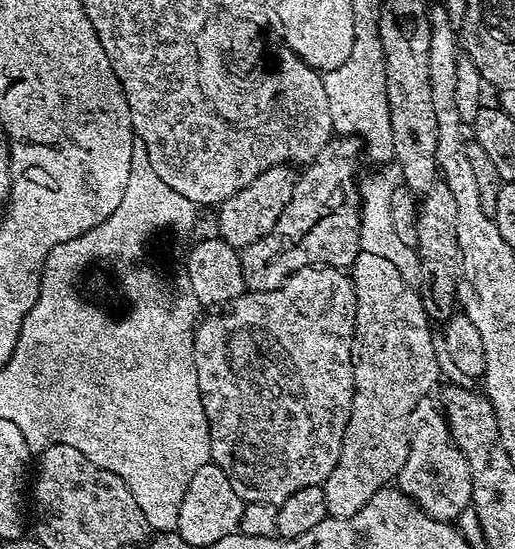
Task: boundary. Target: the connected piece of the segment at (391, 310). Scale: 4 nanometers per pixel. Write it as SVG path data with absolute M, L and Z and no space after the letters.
M358 253L351 267L351 281L353 292L355 294L355 328L353 329L353 343L351 344L351 364L353 365L353 399L349 409L349 419L345 425L345 431L341 437L341 451L339 460L335 468L331 468L331 476L327 476L325 481L325 500L327 506L327 515L331 518L350 518L359 512L380 490L386 489L396 479L398 472L403 468L407 452L409 451L409 414L415 408L415 404L420 398L426 397L430 393L429 389L437 380L437 370L439 374L439 350L435 345L435 334L429 331L431 320L426 317L425 309L421 303L420 293L414 287L408 286L403 282L397 268L388 260L383 260L380 256L373 256L364 253Z

